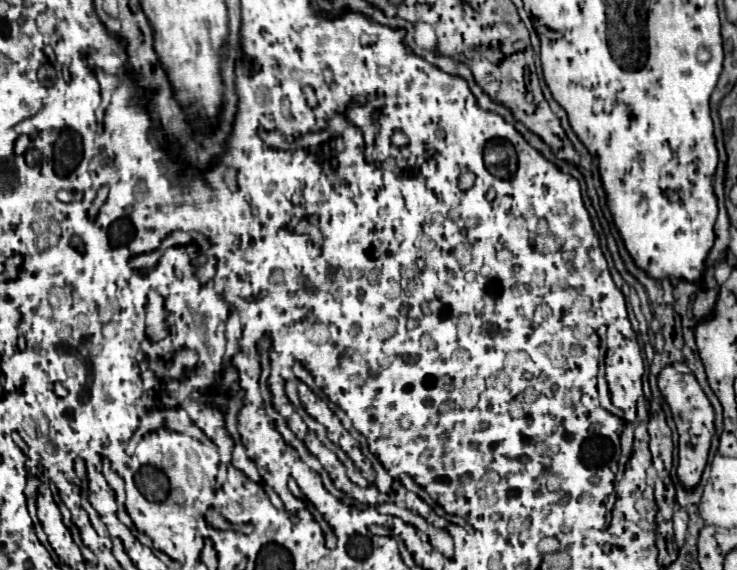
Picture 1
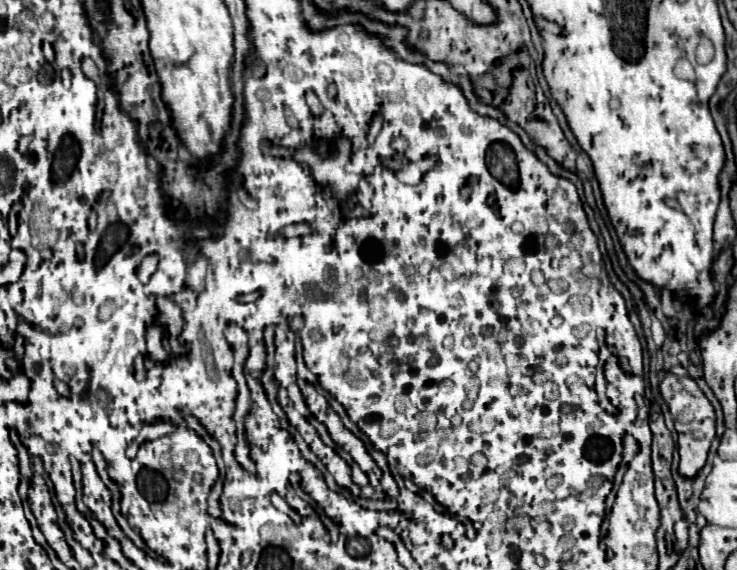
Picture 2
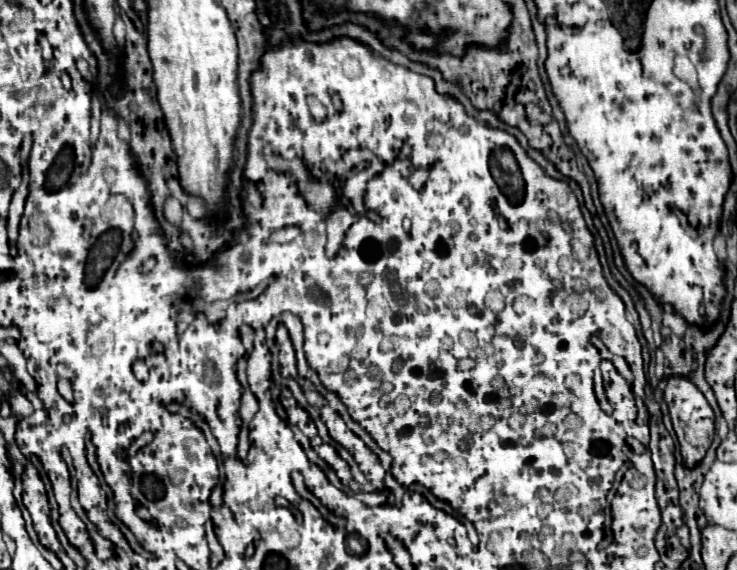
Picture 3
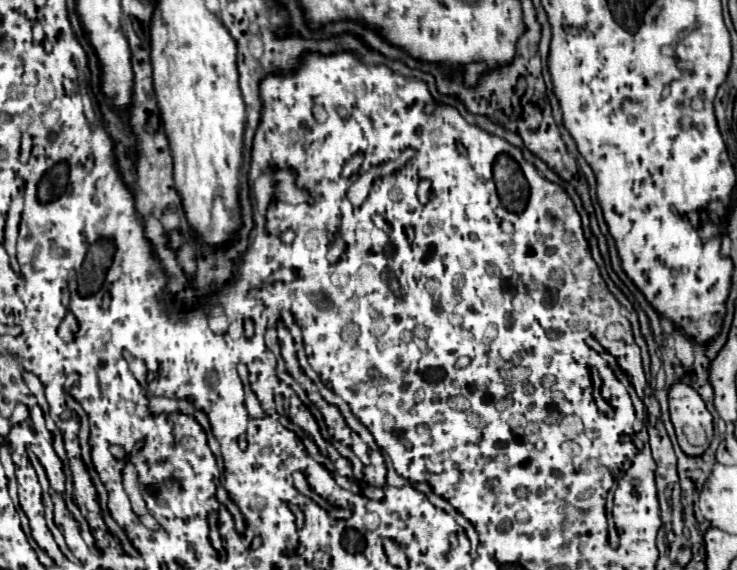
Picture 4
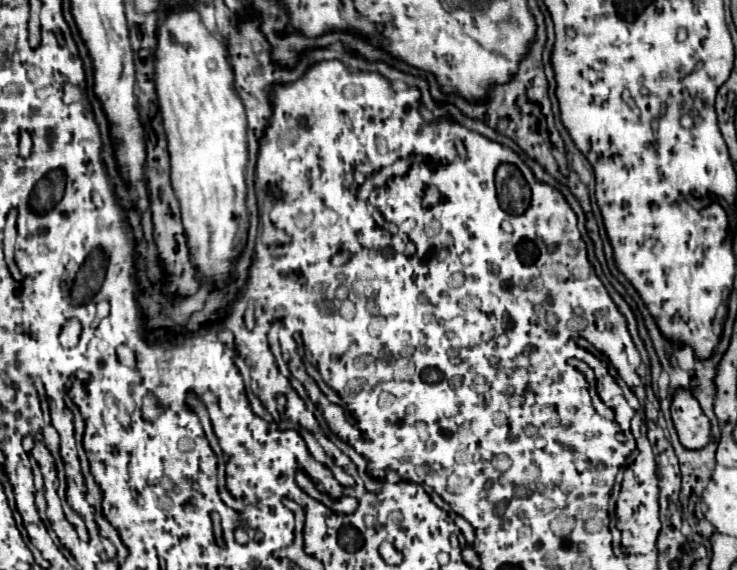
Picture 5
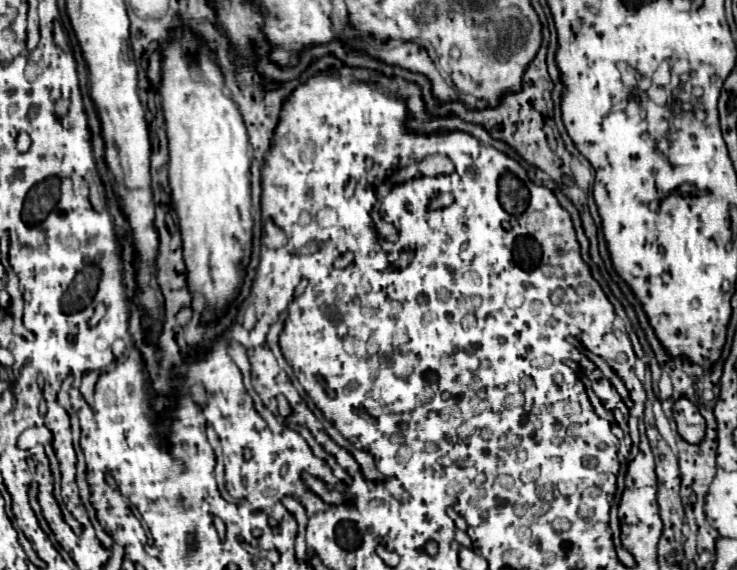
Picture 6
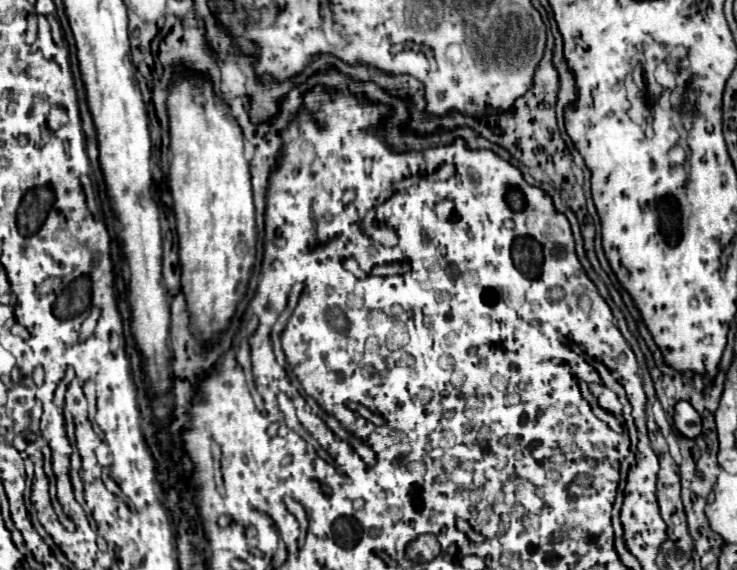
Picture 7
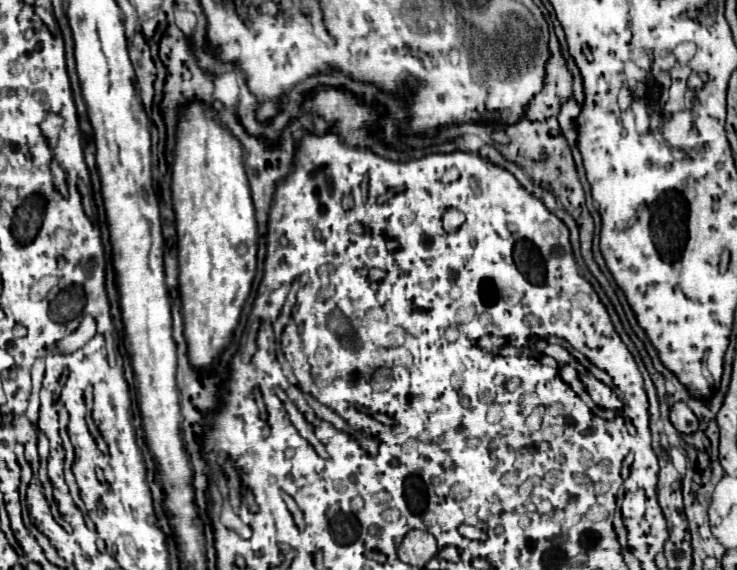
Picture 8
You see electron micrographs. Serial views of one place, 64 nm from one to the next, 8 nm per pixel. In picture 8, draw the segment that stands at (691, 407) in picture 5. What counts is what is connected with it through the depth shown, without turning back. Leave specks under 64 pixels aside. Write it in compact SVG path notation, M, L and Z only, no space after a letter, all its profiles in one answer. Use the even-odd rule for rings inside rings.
M677 402L670 408L670 421L676 430L684 434L698 430L698 418L684 402Z

